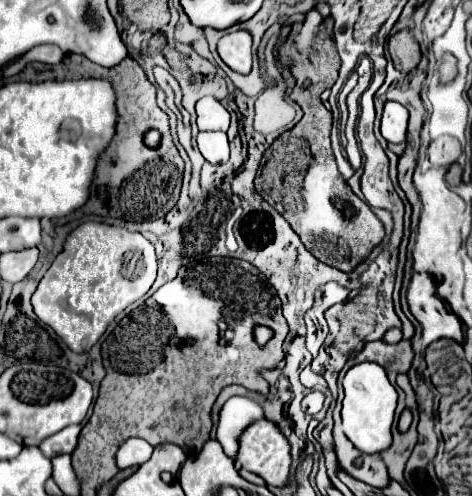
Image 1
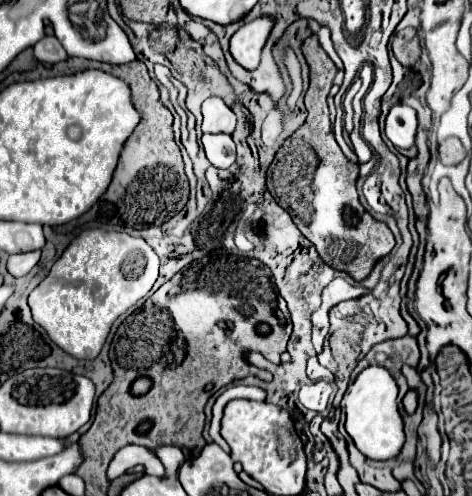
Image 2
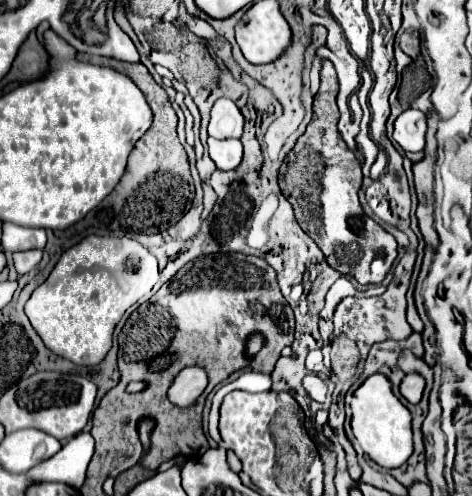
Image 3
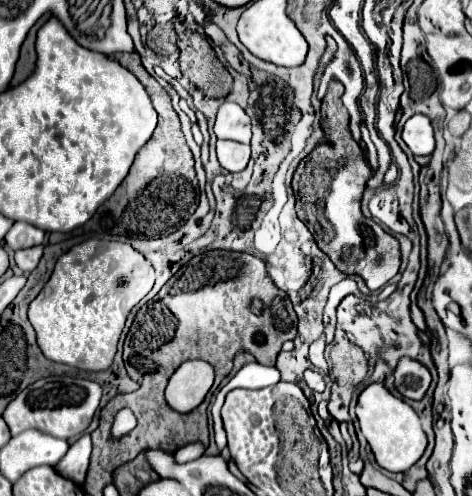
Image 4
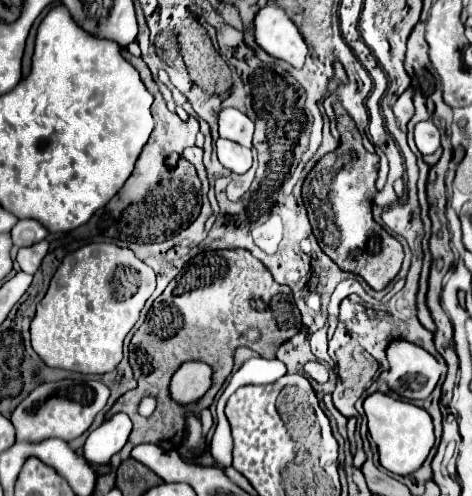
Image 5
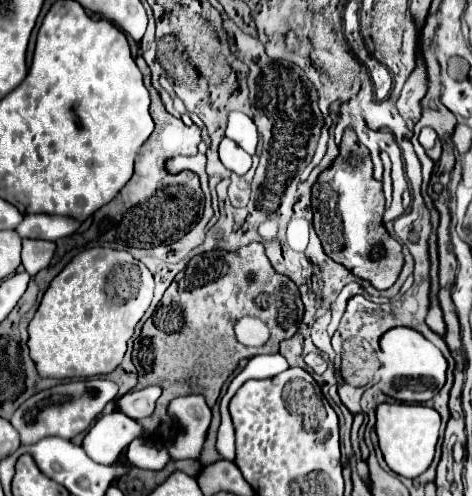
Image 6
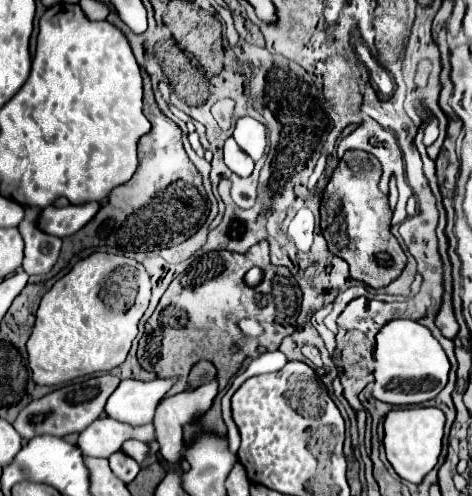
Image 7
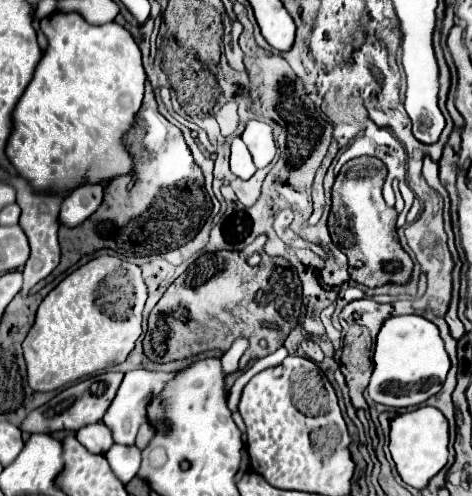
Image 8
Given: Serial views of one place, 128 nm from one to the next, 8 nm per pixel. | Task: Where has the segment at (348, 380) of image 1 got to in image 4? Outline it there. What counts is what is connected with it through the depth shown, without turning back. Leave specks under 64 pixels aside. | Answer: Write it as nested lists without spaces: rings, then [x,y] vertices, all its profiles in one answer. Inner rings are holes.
[[[374,382],[360,392],[356,416],[360,422],[360,430],[368,440],[370,450],[380,468],[390,472],[406,472],[422,456],[426,448],[426,434],[422,430],[418,414],[404,400],[392,396],[384,388],[384,384]]]

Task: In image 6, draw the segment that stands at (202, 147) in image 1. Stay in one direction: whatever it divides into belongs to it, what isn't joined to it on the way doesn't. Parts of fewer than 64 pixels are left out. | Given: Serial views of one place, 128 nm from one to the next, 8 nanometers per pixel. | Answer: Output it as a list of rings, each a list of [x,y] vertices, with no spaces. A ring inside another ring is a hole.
[[[224,138],[220,142],[220,160],[228,170],[232,170],[232,172],[236,172],[240,176],[246,174],[250,170],[250,166],[252,166],[252,156],[248,152],[244,152],[236,142],[232,142],[228,138]]]

